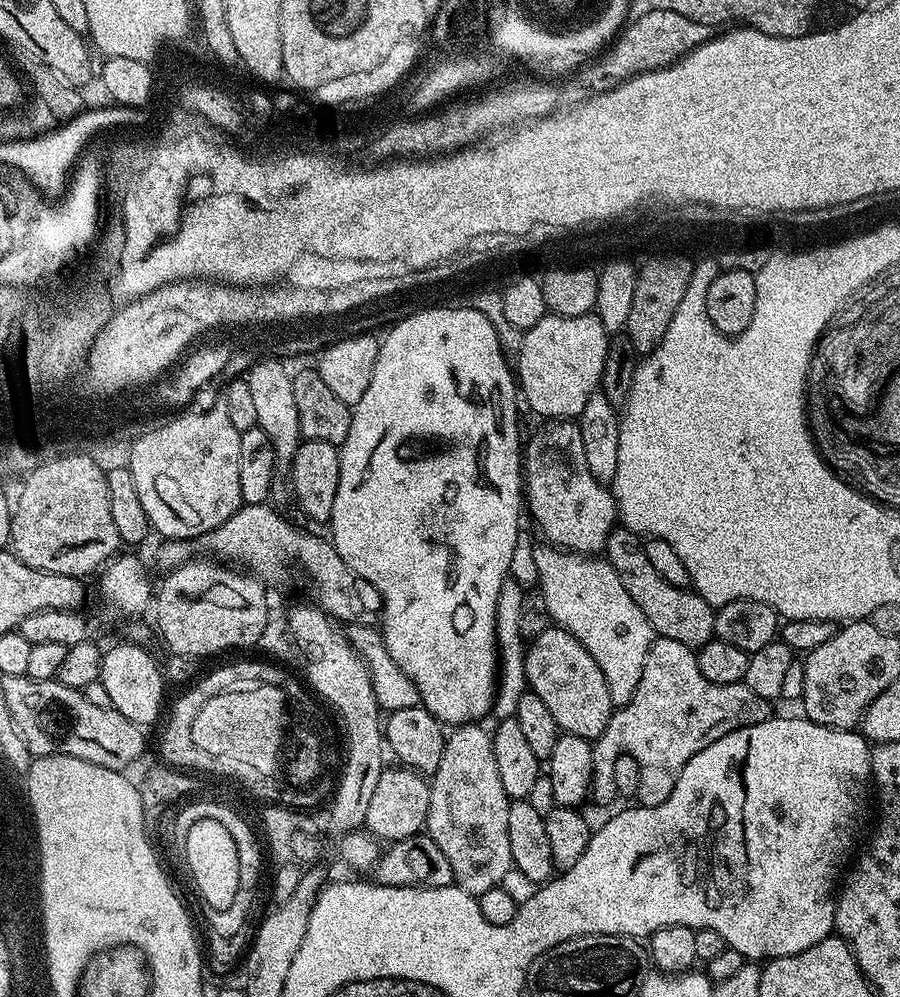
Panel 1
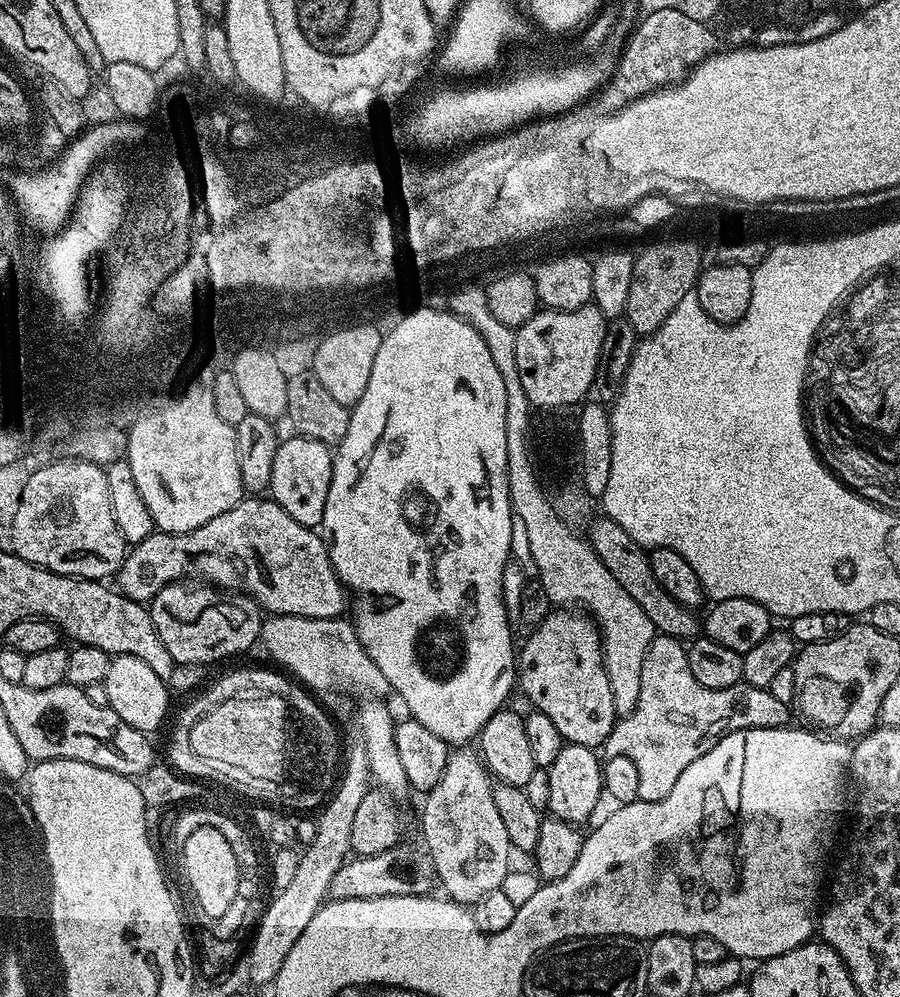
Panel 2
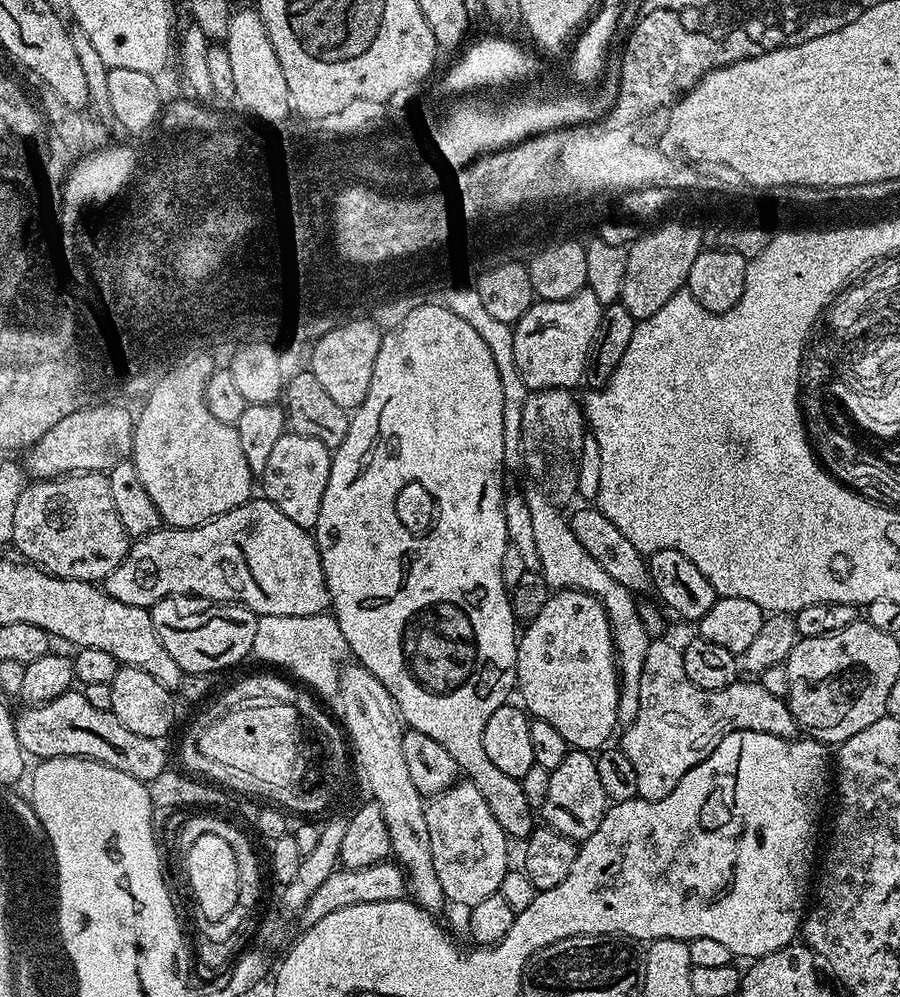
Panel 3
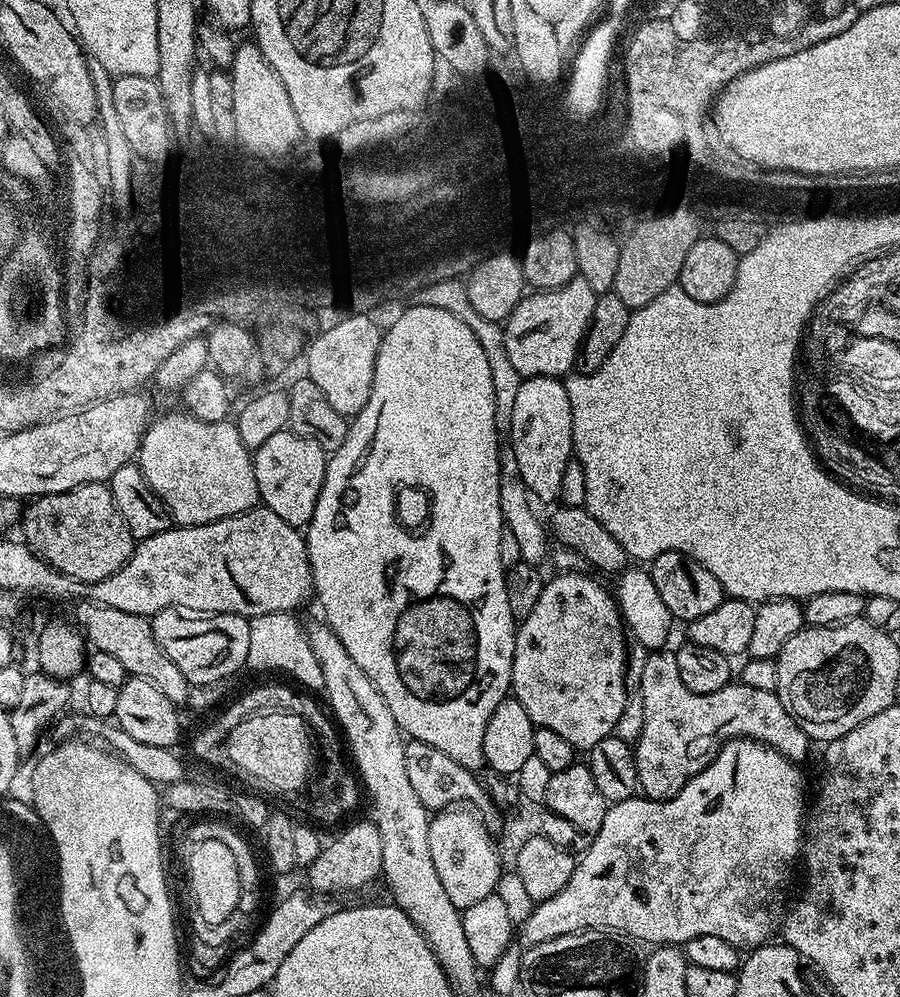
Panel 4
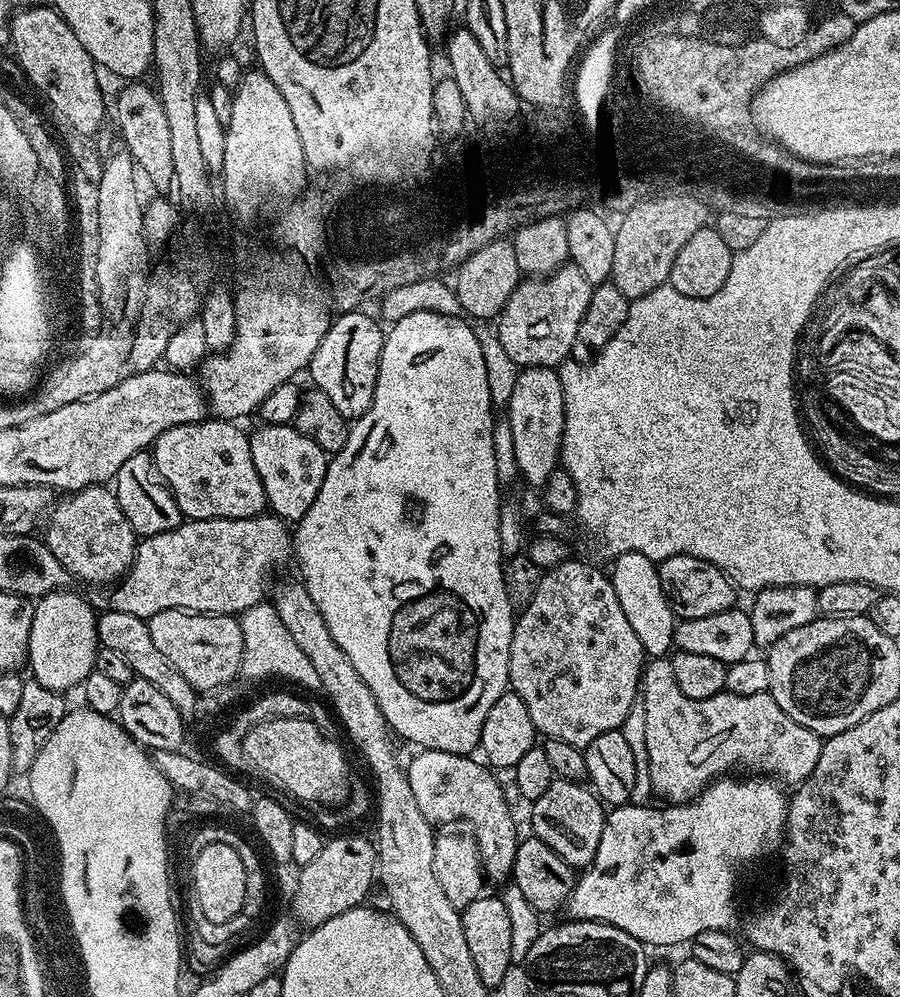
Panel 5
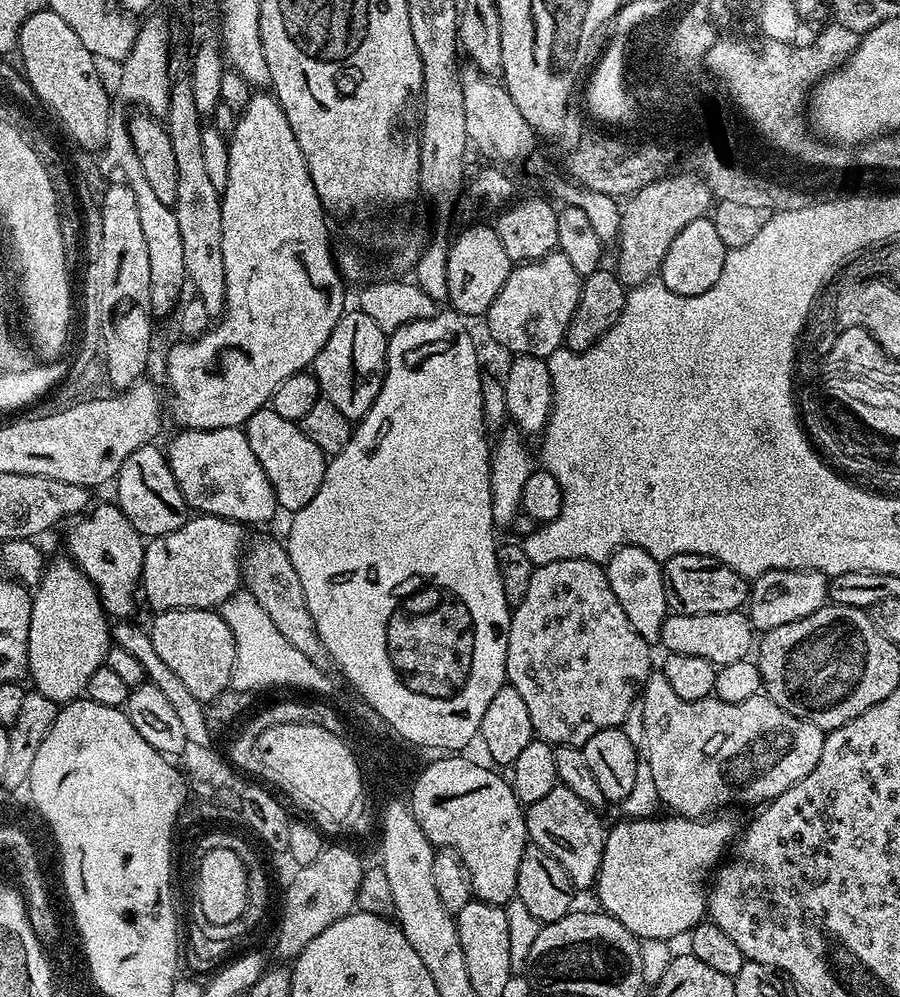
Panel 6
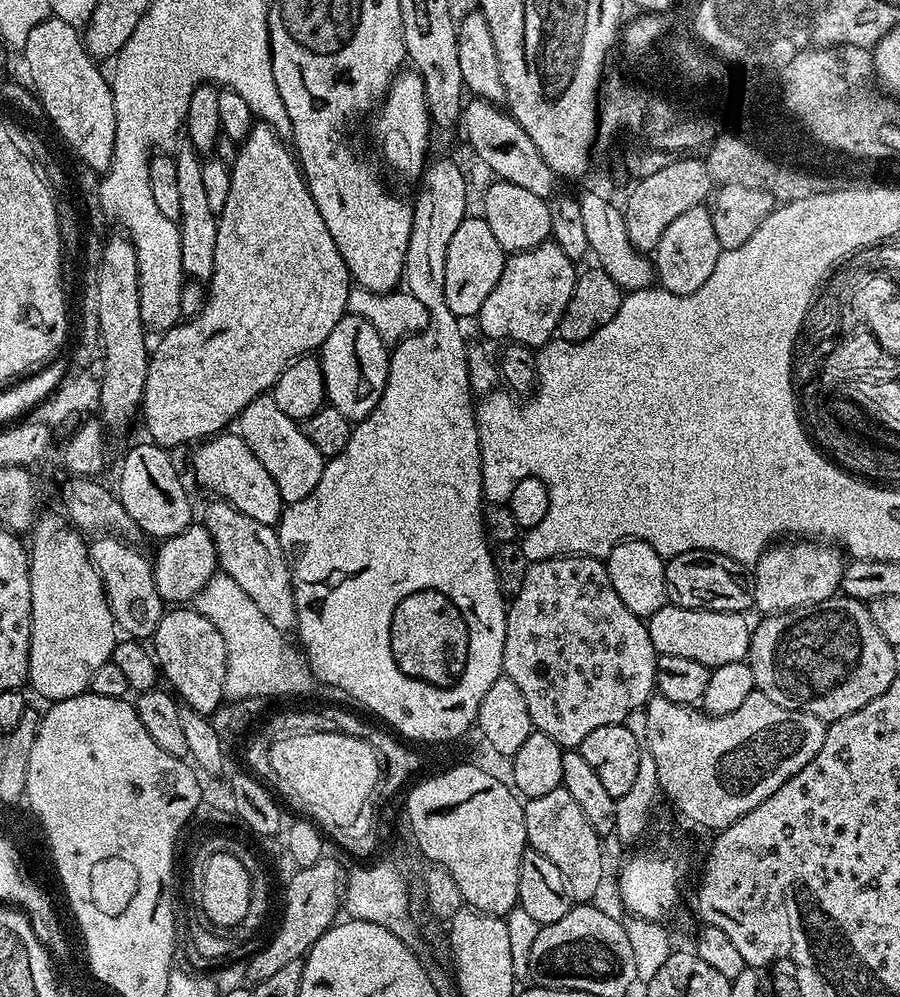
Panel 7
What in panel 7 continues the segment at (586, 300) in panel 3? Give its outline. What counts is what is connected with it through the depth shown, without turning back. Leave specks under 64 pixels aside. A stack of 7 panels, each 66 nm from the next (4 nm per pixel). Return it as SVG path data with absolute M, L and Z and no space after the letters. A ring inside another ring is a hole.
M555 242L511 253L505 259L498 286L482 302L478 317L481 330L492 340L527 344L533 350L543 348L557 331L559 319L574 292L577 275L577 265Z

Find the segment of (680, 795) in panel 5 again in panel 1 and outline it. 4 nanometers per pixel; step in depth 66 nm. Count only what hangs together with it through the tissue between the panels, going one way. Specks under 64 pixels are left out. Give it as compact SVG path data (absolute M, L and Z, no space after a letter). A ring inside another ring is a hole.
M665 636L653 639L650 654L646 654L646 666L642 666L642 682L638 682L634 698L630 698L626 706L613 711L606 730L602 730L602 734L592 744L592 787L596 790L611 789L614 782L614 762L618 762L620 756L632 756L642 770L642 782L638 786L635 799L645 808L658 806L666 802L666 798L670 798L686 762L690 762L694 754L706 750L706 746L718 742L718 738L734 730L769 719L773 715L772 708L769 701L758 698L758 694L754 694L754 690L747 688L743 682L715 684L702 678L696 652L682 646L682 642L674 642Z

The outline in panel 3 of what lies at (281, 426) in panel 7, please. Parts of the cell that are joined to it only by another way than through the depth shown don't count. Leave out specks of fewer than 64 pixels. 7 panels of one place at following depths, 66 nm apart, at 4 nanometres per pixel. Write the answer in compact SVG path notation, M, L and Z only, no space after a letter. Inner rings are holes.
M285 431L278 443L270 449L270 458L266 461L266 470L262 474L264 480L263 499L268 500L290 522L298 522L298 526L309 530L315 529L318 522L318 510L322 510L322 494L326 494L326 482L330 482L330 466L332 452L318 438L306 438L306 434Z

